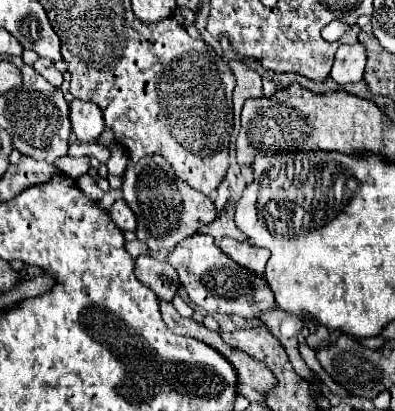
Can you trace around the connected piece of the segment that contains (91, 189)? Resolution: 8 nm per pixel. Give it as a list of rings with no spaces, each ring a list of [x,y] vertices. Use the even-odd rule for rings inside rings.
[[[85,174],[85,176],[81,176],[81,178],[77,178],[77,184],[79,184],[79,188],[83,190],[83,194],[87,194],[89,198],[93,198],[93,200],[101,200],[103,198],[103,190],[97,186],[97,182],[95,182],[95,178],[93,176],[89,176],[89,174]]]

